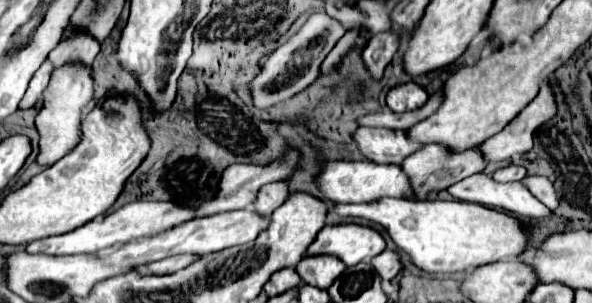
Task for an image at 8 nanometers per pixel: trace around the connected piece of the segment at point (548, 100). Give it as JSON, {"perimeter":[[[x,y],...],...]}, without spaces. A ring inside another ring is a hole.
{"perimeter":[[[546,82],[538,96],[496,136],[488,138],[482,144],[482,152],[488,162],[500,162],[510,158],[512,154],[524,154],[532,148],[532,138],[536,128],[540,128],[544,122],[552,120],[558,112],[554,88],[550,82]]]}

